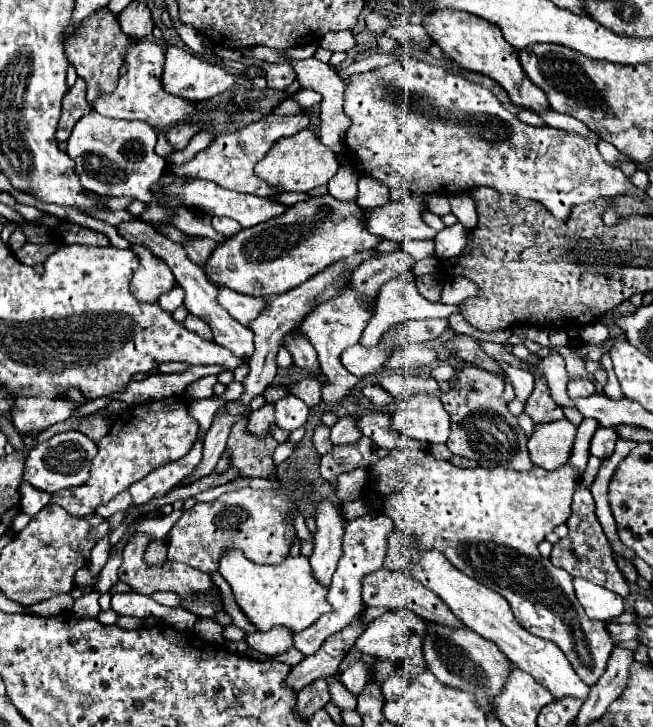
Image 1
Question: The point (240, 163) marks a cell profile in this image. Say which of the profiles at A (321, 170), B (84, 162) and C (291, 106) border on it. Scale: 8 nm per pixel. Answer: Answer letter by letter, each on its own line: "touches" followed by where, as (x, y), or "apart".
A: touches (266, 154)
B: touches (163, 172)
C: touches (288, 114)

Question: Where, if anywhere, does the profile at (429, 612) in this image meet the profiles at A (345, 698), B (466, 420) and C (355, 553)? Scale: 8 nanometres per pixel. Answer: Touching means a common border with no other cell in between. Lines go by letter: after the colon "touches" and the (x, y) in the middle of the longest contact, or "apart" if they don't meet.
A: apart
B: apart
C: touches (361, 585)

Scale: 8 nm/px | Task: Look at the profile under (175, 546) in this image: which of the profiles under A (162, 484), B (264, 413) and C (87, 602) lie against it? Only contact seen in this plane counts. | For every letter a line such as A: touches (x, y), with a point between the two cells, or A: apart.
A: apart
B: apart
C: apart

